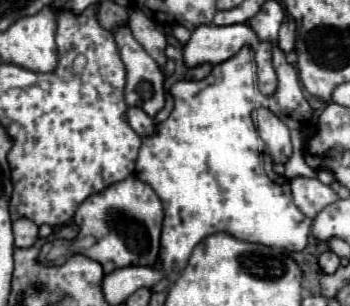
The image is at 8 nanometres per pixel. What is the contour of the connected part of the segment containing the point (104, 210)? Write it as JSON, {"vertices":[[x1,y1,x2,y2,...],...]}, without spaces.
{"vertices":[[131,175,125,181,113,183,105,191,87,197,79,205,73,217,73,223,79,227,79,235,73,239,73,249,75,253,97,261,105,275,129,265,149,267,157,261,161,251,161,221,161,199,149,185]]}

